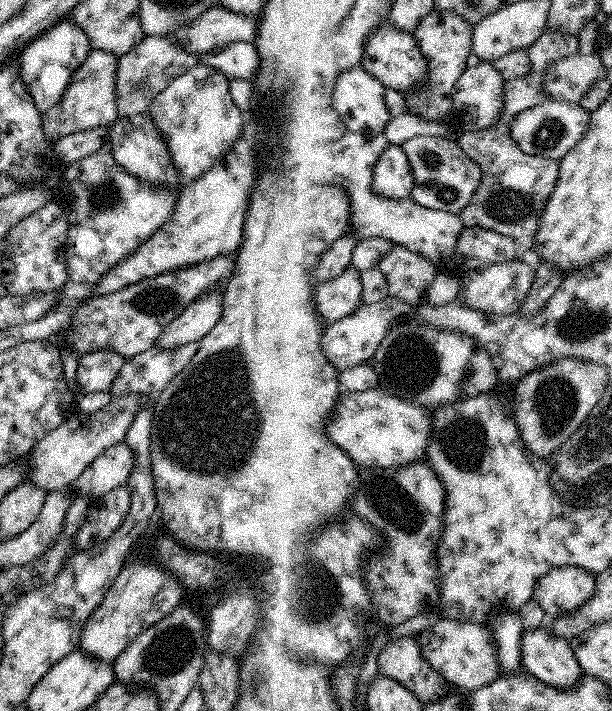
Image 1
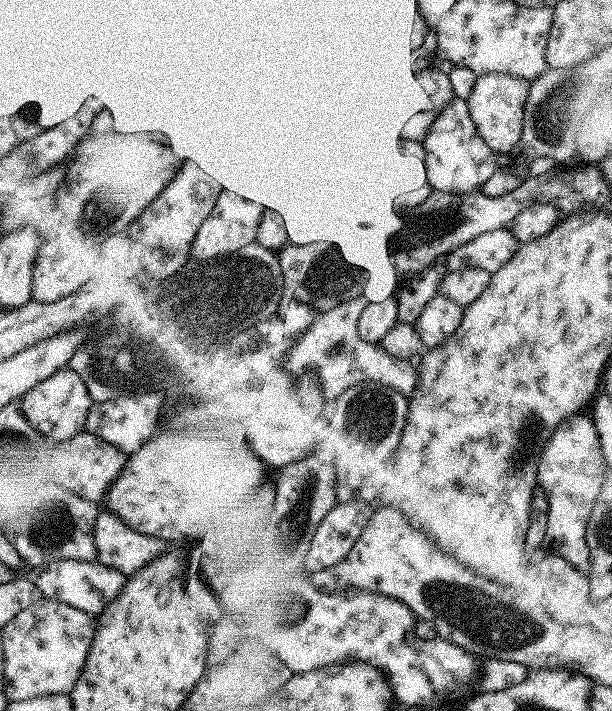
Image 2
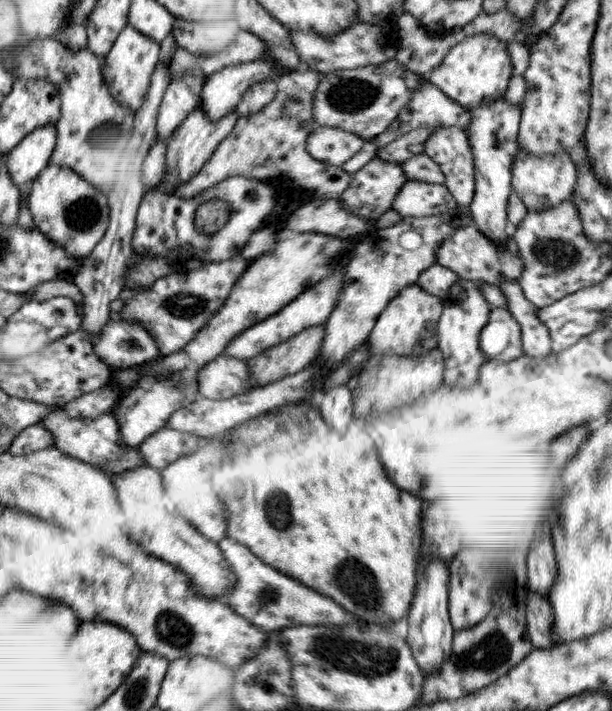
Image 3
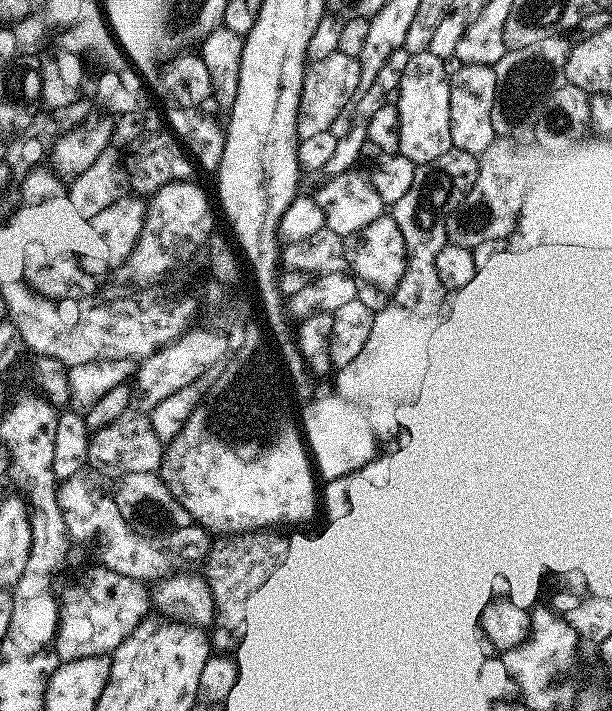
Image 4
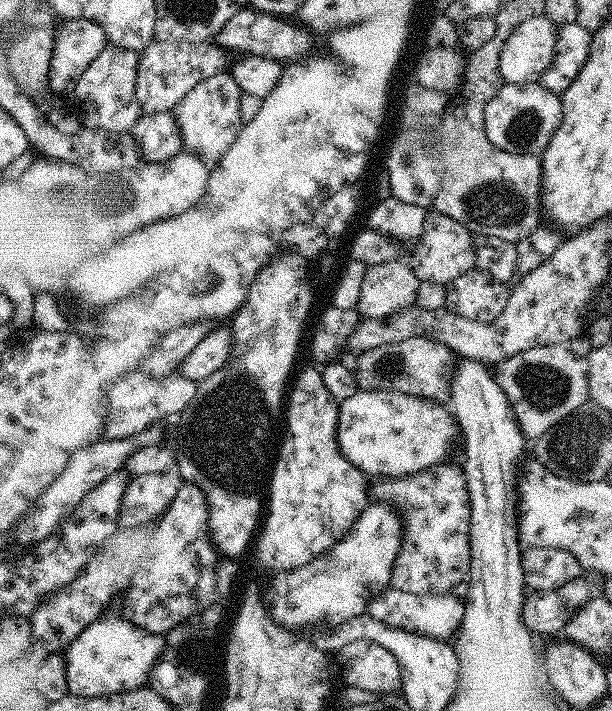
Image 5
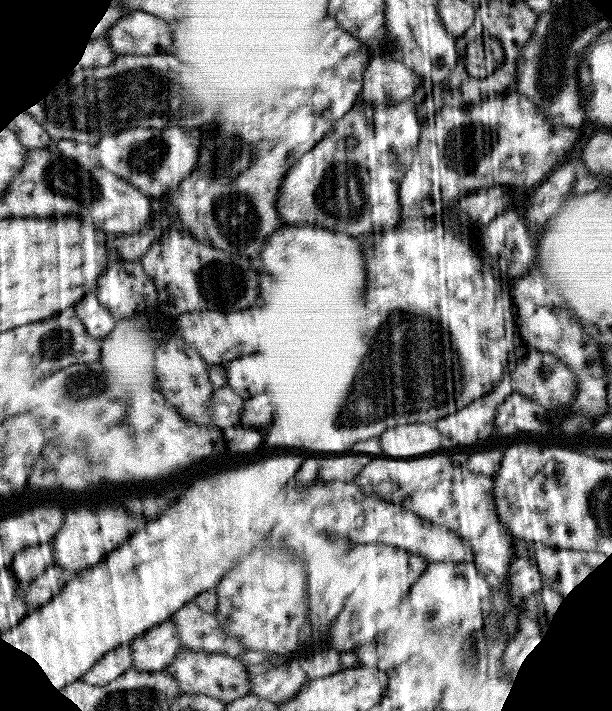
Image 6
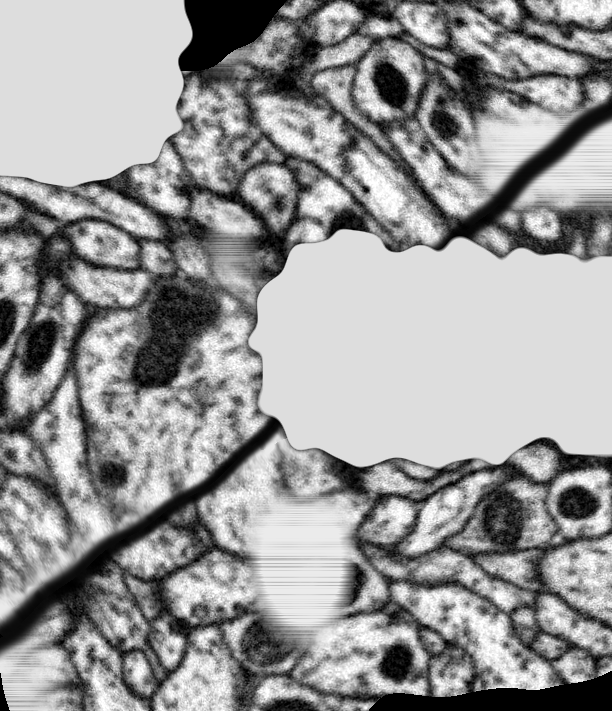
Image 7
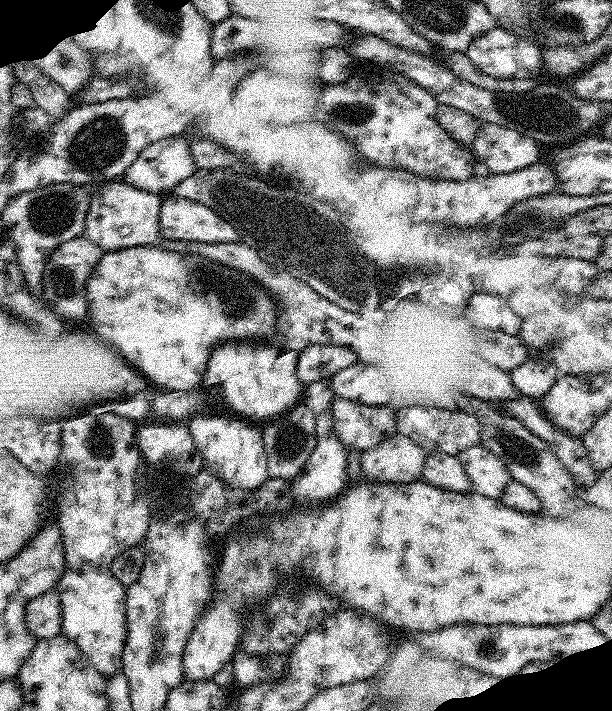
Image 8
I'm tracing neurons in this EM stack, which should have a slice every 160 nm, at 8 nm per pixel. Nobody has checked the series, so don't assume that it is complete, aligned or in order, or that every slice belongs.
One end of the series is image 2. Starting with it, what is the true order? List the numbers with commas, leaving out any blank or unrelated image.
2, 8, 4, 6, 1, 5, 7, 3

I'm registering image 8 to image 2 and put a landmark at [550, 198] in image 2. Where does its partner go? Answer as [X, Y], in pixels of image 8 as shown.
[565, 523]

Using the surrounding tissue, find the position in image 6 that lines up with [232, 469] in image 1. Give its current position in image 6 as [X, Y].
[438, 304]

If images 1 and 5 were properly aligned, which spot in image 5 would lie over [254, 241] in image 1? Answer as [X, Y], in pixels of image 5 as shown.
[270, 229]

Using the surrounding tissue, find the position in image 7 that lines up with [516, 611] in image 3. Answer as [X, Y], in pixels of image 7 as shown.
[142, 611]

